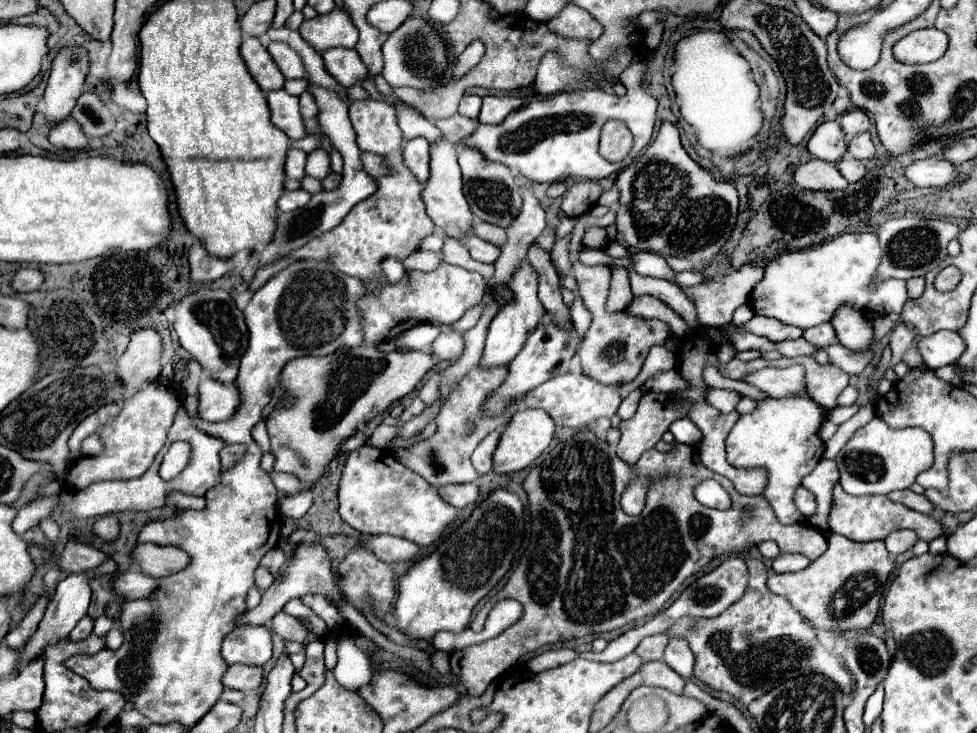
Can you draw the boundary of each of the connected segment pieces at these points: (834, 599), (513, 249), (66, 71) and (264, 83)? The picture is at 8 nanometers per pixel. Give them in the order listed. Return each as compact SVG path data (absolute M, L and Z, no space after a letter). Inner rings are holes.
M829 534L827 542L829 548L823 556L819 556L819 560L811 562L799 572L769 574L767 586L773 594L785 596L813 626L821 630L865 630L877 618L879 604L895 562L881 540L859 544L845 536Z
M523 190L523 206L519 210L519 216L507 226L507 240L503 246L499 246L501 256L495 260L495 276L489 280L489 286L505 284L513 270L517 268L519 260L527 256L527 248L531 242L537 240L537 236L545 228L545 212L539 204L539 200L533 196L531 190Z
M63 48L55 56L43 94L43 114L49 126L57 124L59 120L67 120L83 92L87 72L89 60L83 48Z
M251 36L243 38L241 58L243 58L249 74L253 76L253 80L259 84L259 88L263 92L273 92L273 90L283 88L283 82L285 82L283 74L271 60L267 48L257 38L251 38Z

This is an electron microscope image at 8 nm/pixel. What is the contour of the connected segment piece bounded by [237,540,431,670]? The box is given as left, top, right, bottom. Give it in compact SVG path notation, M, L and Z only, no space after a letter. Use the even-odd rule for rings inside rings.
M311 540L311 542L299 542L299 544L295 546L295 552L293 552L291 560L281 568L279 576L275 576L273 584L263 592L263 600L261 600L261 604L259 604L257 608L253 608L253 610L247 610L247 612L239 618L237 624L253 624L253 626L261 626L261 624L269 622L269 620L271 620L271 618L273 618L273 616L275 616L275 614L277 614L277 612L279 612L279 610L291 600L291 598L301 598L301 596L305 596L305 594L321 594L321 596L325 596L327 600L331 600L331 602L337 606L339 614L341 614L351 626L355 626L361 634L373 636L375 644L378 646L381 644L379 647L395 654L403 654L403 656L411 658L413 664L419 666L421 670L431 670L431 664L429 664L429 658L427 658L425 652L421 652L421 649L418 648L402 646L390 641L379 631L373 630L373 628L369 626L369 622L365 620L365 616L363 616L357 608L353 608L351 602L347 602L347 598L339 592L337 578L335 578L335 574L333 574L333 570L331 570L331 556L329 556L327 548L325 548L321 542L317 542L317 540Z

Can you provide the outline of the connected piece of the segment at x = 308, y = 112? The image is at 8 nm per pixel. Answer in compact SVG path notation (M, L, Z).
M305 90L301 96L301 114L305 118L305 126L307 126L307 132L311 134L321 134L319 130L319 122L315 122L317 118L317 104L315 104L315 98Z

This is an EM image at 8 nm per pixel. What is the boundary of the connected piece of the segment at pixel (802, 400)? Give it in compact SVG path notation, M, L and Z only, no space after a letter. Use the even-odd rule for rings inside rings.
M799 392L789 396L789 402L771 402L769 398L757 400L757 408L751 414L739 416L727 436L727 462L731 466L767 470L763 498L771 504L775 516L783 524L795 524L803 520L793 504L793 492L801 486L801 480L817 466L823 456L825 444L817 436L823 422L825 408L817 404L807 392Z

